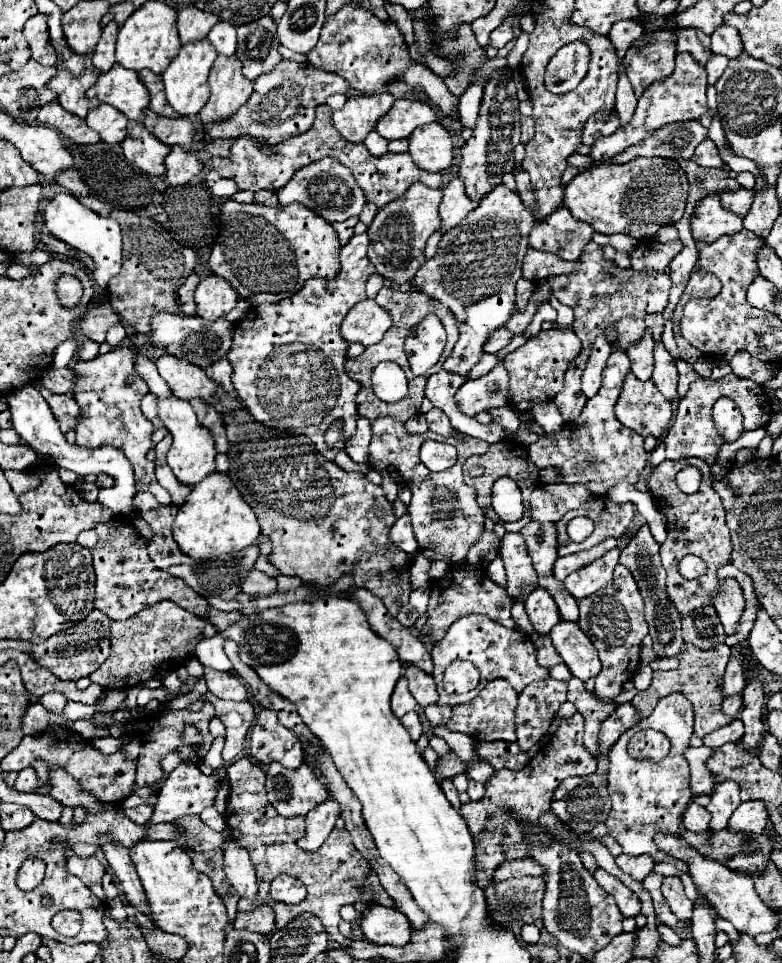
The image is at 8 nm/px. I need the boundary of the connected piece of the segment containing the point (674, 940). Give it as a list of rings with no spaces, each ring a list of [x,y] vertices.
[[[655,920],[655,924],[657,924],[657,932],[659,932],[659,936],[661,936],[663,942],[667,942],[667,944],[679,944],[681,942],[681,938],[675,934],[675,930],[671,930],[669,926],[661,924],[659,920]]]

